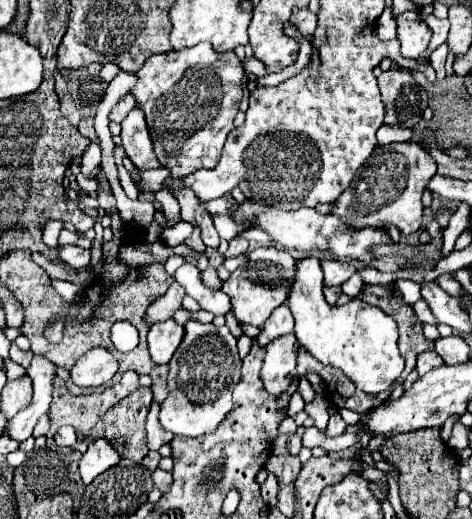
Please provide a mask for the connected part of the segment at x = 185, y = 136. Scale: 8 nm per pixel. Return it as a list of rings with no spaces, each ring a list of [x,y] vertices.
[[[196,44],[192,48],[172,50],[148,58],[144,66],[136,72],[136,76],[138,82],[130,92],[136,96],[138,106],[144,108],[148,130],[154,142],[154,152],[160,164],[170,168],[170,176],[186,176],[200,168],[214,168],[218,164],[228,134],[234,130],[234,118],[240,110],[240,102],[244,96],[244,68],[236,54],[232,50],[218,54],[208,44]]]

